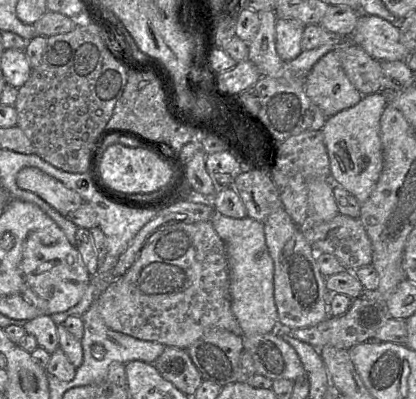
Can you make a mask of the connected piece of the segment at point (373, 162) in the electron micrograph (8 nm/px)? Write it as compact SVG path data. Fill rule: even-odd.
M387 92L363 95L355 106L329 117L321 129L329 157L330 180L346 189L361 204L370 196L383 170L380 121L388 102Z

